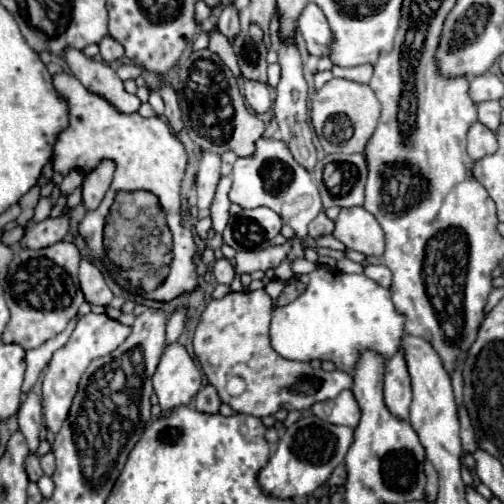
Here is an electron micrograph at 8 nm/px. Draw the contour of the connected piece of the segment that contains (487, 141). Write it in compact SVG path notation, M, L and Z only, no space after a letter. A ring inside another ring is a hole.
M474 122L468 130L468 154L472 160L496 152L496 136L484 124Z

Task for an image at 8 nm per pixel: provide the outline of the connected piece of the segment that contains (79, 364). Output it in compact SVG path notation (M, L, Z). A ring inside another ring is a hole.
M86 314L80 318L80 322L76 324L70 340L54 352L46 374L44 374L44 382L42 382L42 408L44 408L44 418L46 418L46 426L56 434L64 422L64 418L68 416L72 398L76 394L78 388L78 380L82 376L82 372L86 370L88 362L92 362L94 358L100 358L104 354L110 354L112 350L116 350L116 346L120 346L128 334L130 334L130 326L124 326L118 320L112 320L106 314Z

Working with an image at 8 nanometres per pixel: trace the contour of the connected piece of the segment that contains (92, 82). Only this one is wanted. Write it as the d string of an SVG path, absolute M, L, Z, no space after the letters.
M66 50L64 58L72 76L76 76L86 90L106 98L116 110L124 114L132 114L138 110L140 100L136 98L136 94L128 94L124 90L122 80L116 76L110 64L90 60L80 50Z

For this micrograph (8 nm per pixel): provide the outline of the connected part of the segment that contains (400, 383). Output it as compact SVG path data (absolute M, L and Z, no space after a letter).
M398 352L386 362L386 374L384 374L384 402L392 414L398 418L408 418L408 408L412 400L412 386L410 386L410 374L404 360L404 352Z

